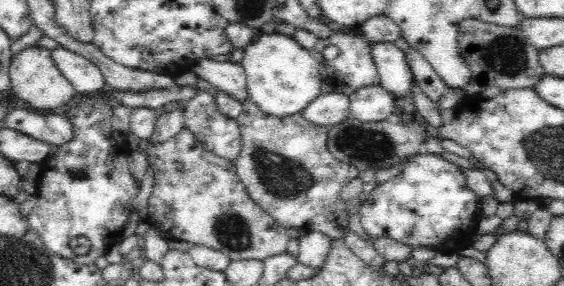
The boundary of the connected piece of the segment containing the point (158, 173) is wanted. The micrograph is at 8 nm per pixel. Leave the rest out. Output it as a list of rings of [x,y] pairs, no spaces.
[[[186,127],[180,130],[172,139],[164,142],[162,145],[150,144],[147,149],[147,160],[150,162],[154,169],[154,185],[153,191],[147,205],[149,206],[149,212],[147,213],[145,222],[152,225],[156,231],[164,238],[164,240],[181,240],[188,242],[192,245],[205,245],[210,249],[221,251],[225,253],[231,261],[238,261],[244,259],[262,259],[265,260],[268,257],[278,255],[279,253],[285,252],[288,242],[291,240],[288,237],[287,228],[282,227],[273,217],[270,217],[250,196],[246,191],[246,187],[241,182],[241,179],[237,176],[235,162],[225,160],[224,158],[218,157],[216,154],[209,152],[208,150],[201,147],[199,141],[194,137],[194,134]]]

